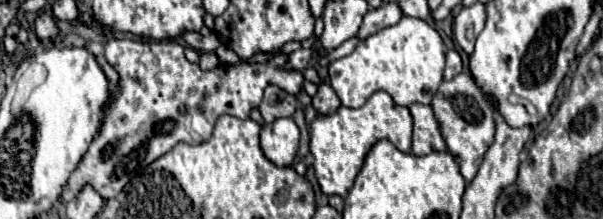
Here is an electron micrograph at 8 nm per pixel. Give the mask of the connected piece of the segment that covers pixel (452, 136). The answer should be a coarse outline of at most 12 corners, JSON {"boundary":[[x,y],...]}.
{"boundary":[[468,73],[432,99],[462,177],[476,177],[496,133],[488,99]]}

